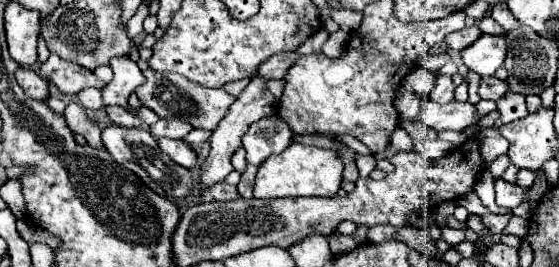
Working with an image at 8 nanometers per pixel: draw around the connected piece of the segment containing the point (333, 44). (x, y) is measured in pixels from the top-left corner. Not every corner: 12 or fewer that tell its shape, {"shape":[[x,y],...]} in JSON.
{"shape":[[329,33],[321,51],[327,57],[339,57],[349,35]]}

